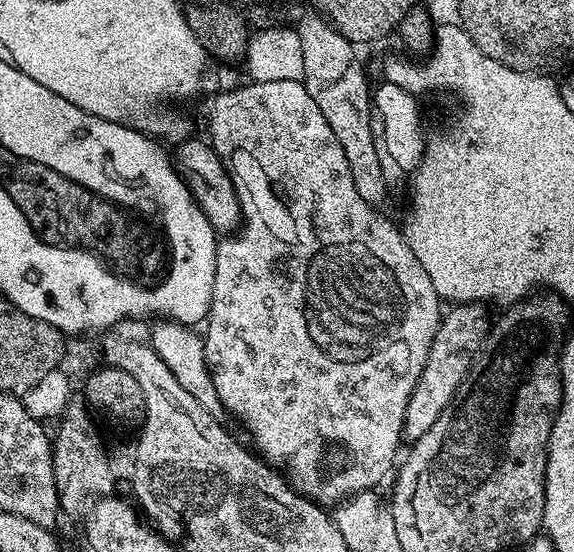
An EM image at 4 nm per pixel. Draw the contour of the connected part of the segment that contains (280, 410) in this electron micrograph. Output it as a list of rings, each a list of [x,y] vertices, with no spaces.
[[[250,80],[247,83],[247,86],[238,86],[235,90],[216,95],[210,102],[208,141],[226,165],[242,206],[244,221],[240,232],[223,237],[218,243],[210,313],[204,319],[207,370],[223,411],[242,421],[243,428],[254,441],[253,449],[269,465],[283,471],[290,470],[289,481],[302,497],[330,508],[353,498],[355,494],[373,491],[374,485],[389,472],[390,465],[391,470],[395,465],[394,449],[402,438],[405,408],[421,378],[425,357],[444,310],[438,307],[440,299],[436,288],[432,288],[428,272],[424,272],[420,260],[416,260],[412,248],[408,248],[401,229],[393,226],[384,215],[377,214],[374,211],[377,209],[366,202],[360,192],[356,192],[352,172],[348,172],[348,160],[344,160],[344,148],[340,148],[340,140],[336,140],[332,128],[328,128],[328,120],[324,120],[324,112],[320,112],[316,100],[308,96],[306,85],[296,80]]]

